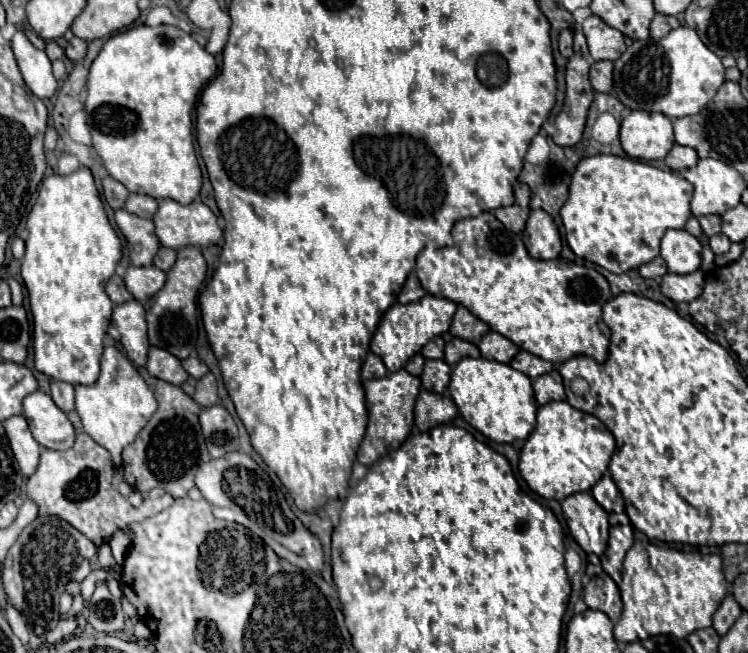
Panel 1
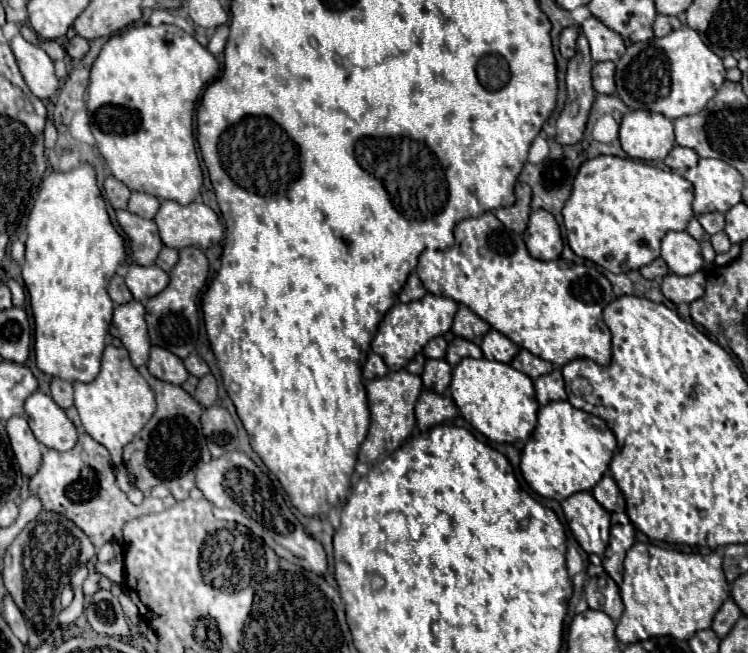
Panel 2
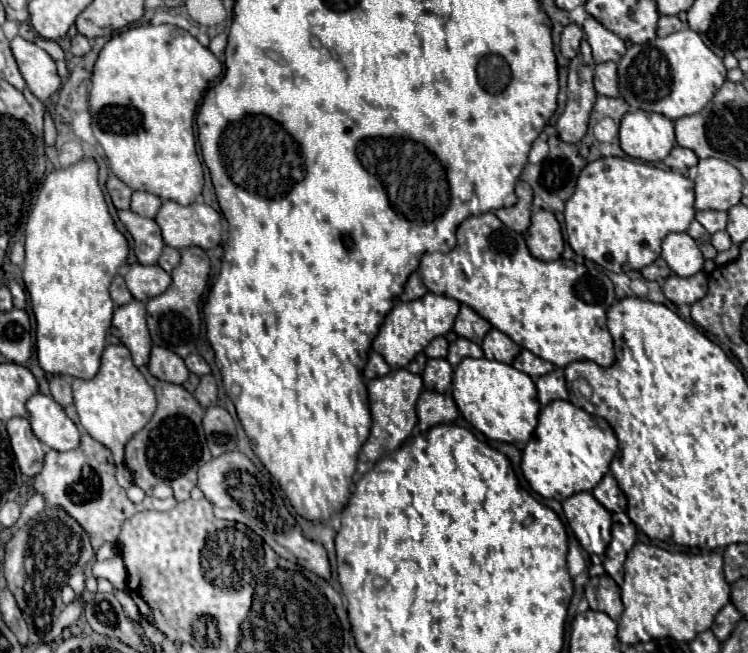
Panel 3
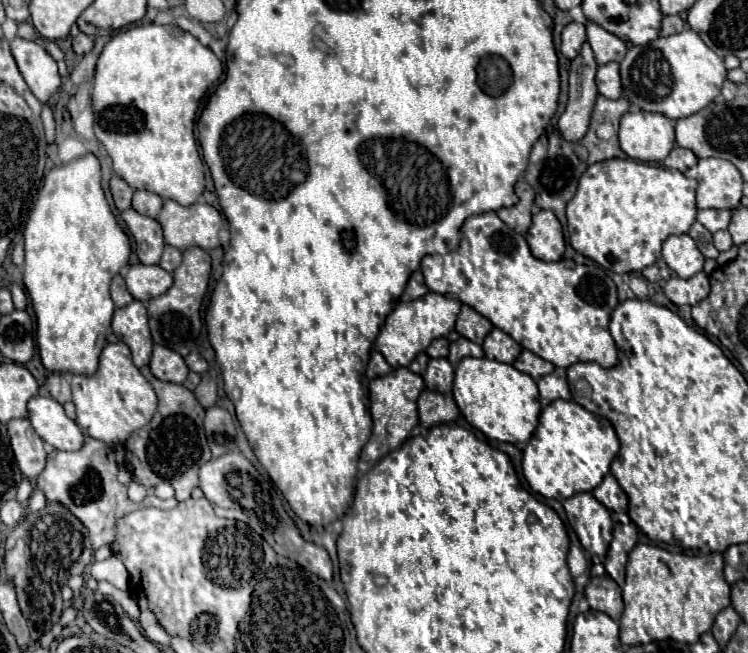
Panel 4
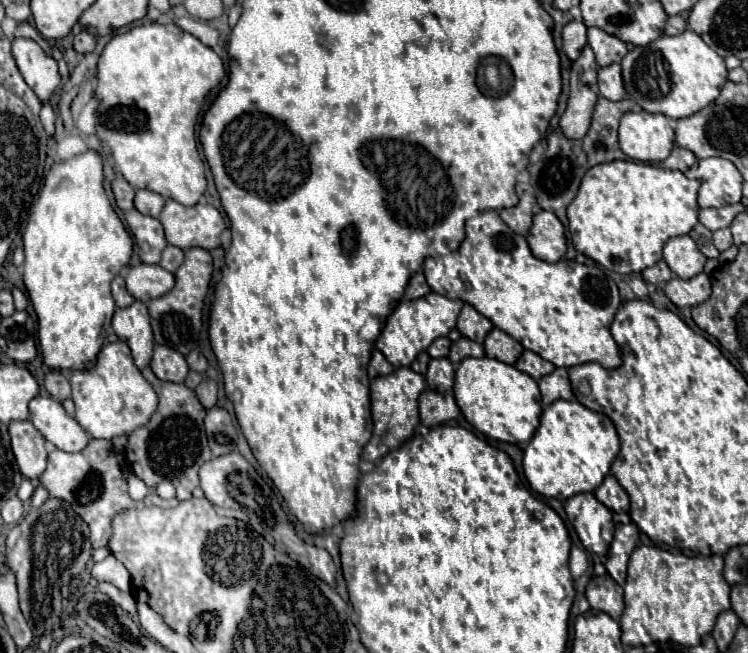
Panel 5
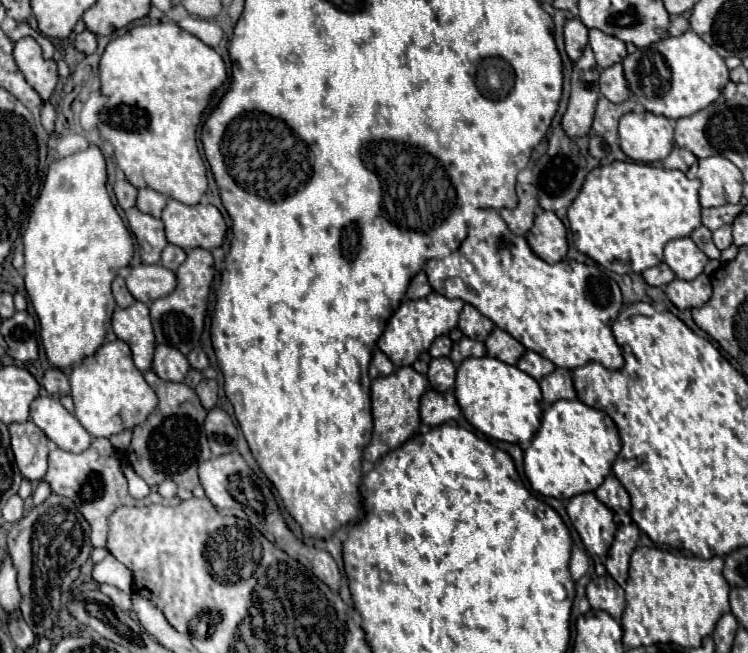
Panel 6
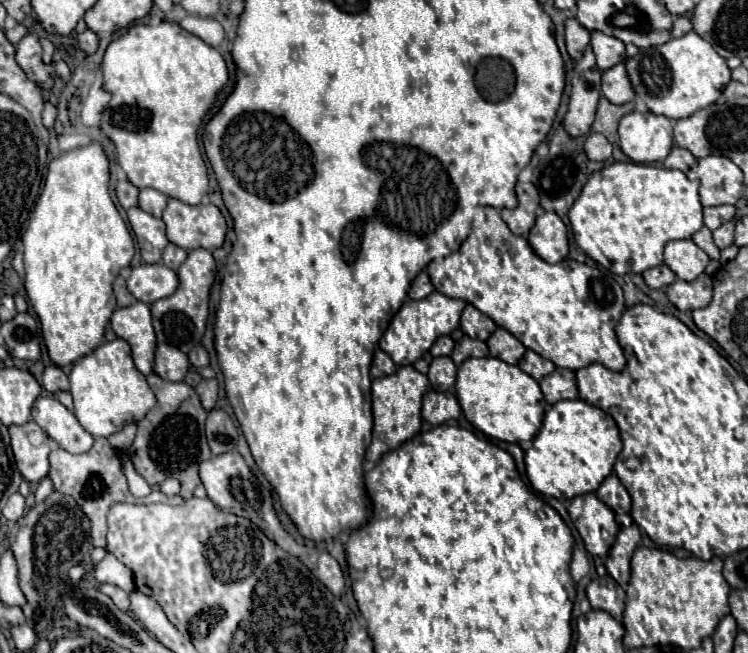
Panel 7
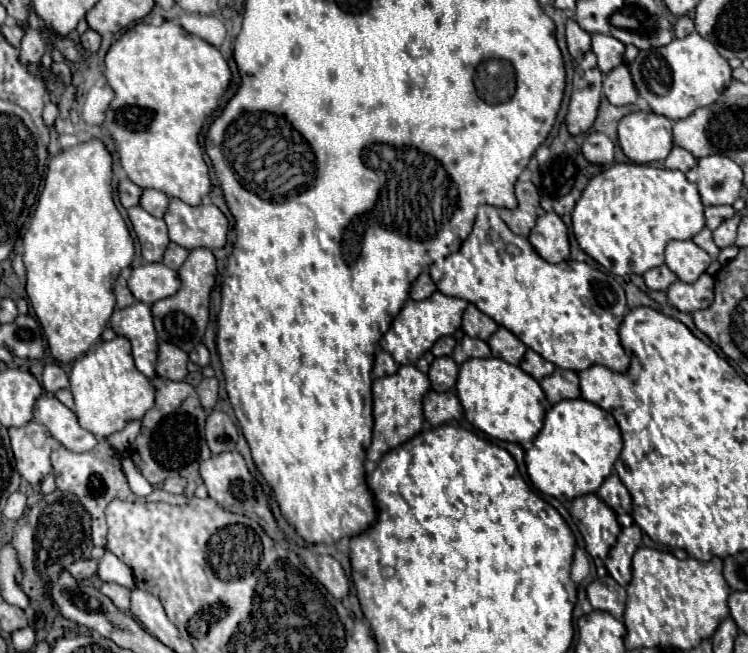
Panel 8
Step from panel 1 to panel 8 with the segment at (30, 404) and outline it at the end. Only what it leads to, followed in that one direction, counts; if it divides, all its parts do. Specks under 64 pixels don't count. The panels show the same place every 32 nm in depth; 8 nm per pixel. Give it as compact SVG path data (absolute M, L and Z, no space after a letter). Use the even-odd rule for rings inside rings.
M50 394L36 400L34 420L46 426L52 438L56 438L70 452L88 452L96 446L96 438L78 424L76 414Z

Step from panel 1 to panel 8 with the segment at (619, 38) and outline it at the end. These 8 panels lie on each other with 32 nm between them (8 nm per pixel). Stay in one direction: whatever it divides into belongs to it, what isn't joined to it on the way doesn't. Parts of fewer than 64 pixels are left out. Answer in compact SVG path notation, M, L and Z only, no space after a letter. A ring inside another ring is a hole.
M592 34L592 52L598 56L598 66L604 74L624 62L624 44L612 36Z

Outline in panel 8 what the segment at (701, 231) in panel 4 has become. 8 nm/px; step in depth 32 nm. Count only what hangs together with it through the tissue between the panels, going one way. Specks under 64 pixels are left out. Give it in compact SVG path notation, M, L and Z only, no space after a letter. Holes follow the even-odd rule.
M702 228L692 240L694 240L702 250L706 250L714 260L718 258L718 252L720 252L720 250L718 250L718 246L714 244L714 240L712 240L712 232L710 232L708 228Z

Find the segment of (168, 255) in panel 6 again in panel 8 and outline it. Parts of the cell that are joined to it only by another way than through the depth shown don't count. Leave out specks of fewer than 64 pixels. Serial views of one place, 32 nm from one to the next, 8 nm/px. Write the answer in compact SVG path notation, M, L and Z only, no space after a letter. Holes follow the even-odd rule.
M170 242L168 248L166 248L166 252L164 252L164 264L168 264L168 268L172 268L172 270L178 270L184 264L186 256L188 256L186 248Z

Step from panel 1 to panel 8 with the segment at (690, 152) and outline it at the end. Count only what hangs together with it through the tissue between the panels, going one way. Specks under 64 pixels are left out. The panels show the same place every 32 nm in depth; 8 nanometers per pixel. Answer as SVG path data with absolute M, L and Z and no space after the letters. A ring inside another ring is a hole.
M674 146L672 152L668 154L668 158L664 160L664 166L666 168L674 168L674 170L680 170L680 172L688 172L698 160L684 148L680 146Z

